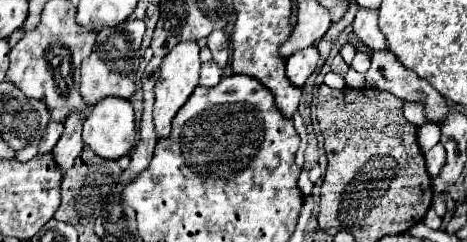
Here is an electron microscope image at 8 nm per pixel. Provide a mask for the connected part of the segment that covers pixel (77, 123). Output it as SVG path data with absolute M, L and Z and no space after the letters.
M72 113L66 119L66 129L60 137L60 141L54 147L54 159L60 167L60 171L68 171L74 165L74 159L80 155L80 151L84 149L84 141L82 141L82 123L84 123L84 115L82 113Z

